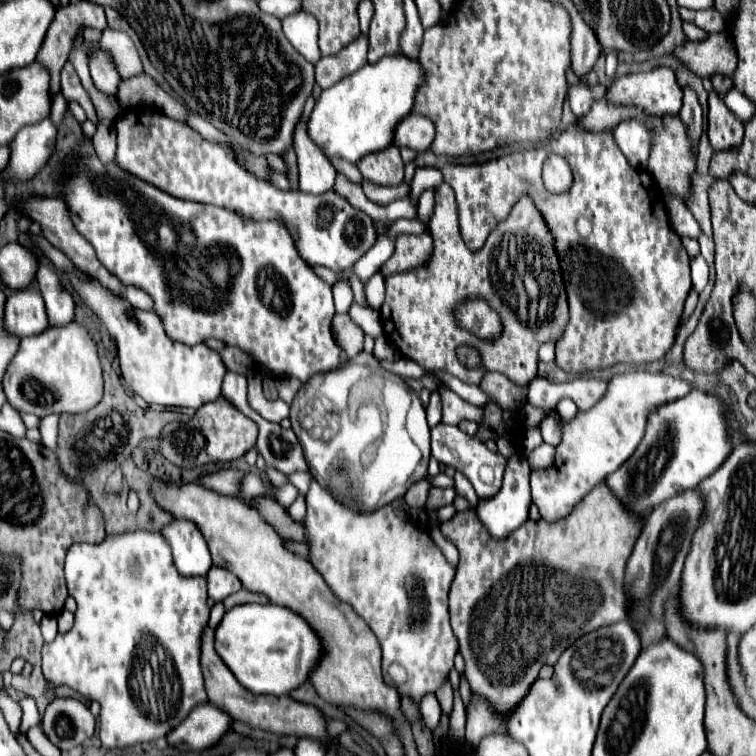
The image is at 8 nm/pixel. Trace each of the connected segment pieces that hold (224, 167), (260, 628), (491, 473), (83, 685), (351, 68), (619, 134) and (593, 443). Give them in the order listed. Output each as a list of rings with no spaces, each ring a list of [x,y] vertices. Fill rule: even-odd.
[[[136,107],[132,109],[132,115],[118,115],[114,127],[118,135],[116,165],[120,165],[120,169],[174,197],[220,205],[254,221],[286,219],[286,225],[296,239],[296,247],[308,265],[346,271],[376,243],[378,233],[372,217],[352,207],[348,199],[334,189],[322,195],[280,191],[238,165],[222,145],[206,141],[190,125],[170,119],[160,109]],[[352,237],[356,237],[356,243],[352,243]]]
[[[248,603],[236,605],[226,611],[224,619],[216,627],[216,653],[222,657],[228,669],[240,681],[240,685],[246,687],[250,693],[286,695],[306,681],[308,669],[316,665],[316,653],[320,653],[320,645],[316,645],[316,637],[312,637],[312,629],[308,629],[308,623],[290,609],[284,609],[274,603],[270,605]]]
[[[438,423],[432,429],[432,457],[436,457],[438,463],[450,465],[456,471],[460,471],[462,475],[466,475],[468,481],[472,483],[472,487],[476,489],[478,497],[496,495],[500,485],[502,485],[506,457],[502,457],[500,453],[492,453],[486,447],[486,443],[478,439],[478,435],[468,435],[468,433],[460,431],[458,427],[450,427],[450,425]]]
[[[132,531],[132,533],[124,533],[124,535],[108,535],[102,543],[74,543],[68,553],[66,553],[66,565],[64,565],[64,573],[66,573],[66,583],[68,583],[68,591],[70,595],[76,599],[78,603],[78,611],[76,611],[76,621],[74,621],[74,627],[62,635],[62,637],[56,637],[52,643],[46,643],[44,649],[42,649],[42,671],[46,675],[46,679],[50,683],[56,683],[56,685],[68,685],[72,689],[76,689],[82,697],[86,699],[94,699],[100,703],[100,741],[104,747],[108,749],[114,749],[114,747],[130,747],[130,745],[136,745],[136,743],[142,743],[142,741],[152,741],[152,739],[160,739],[164,737],[170,729],[174,729],[176,725],[180,725],[188,713],[198,707],[198,705],[204,705],[208,703],[208,695],[206,695],[206,689],[204,689],[204,679],[202,679],[202,671],[200,671],[200,633],[204,629],[204,625],[208,623],[208,605],[206,605],[206,577],[184,577],[178,573],[174,561],[172,561],[172,553],[170,553],[170,547],[168,543],[164,541],[164,537],[160,533],[152,533],[152,531]],[[142,633],[152,633],[158,637],[158,641],[162,643],[162,647],[166,649],[166,653],[170,653],[170,659],[174,663],[174,669],[176,669],[176,677],[180,679],[180,695],[174,697],[174,703],[170,703],[170,719],[152,719],[148,713],[140,711],[138,705],[134,703],[134,699],[130,697],[130,689],[128,689],[128,673],[130,673],[130,663],[132,663],[132,657],[134,657],[134,649],[142,637]]]
[[[360,33],[360,37],[354,39],[340,53],[336,53],[332,57],[322,57],[316,63],[316,81],[318,81],[318,85],[322,89],[328,89],[330,85],[340,81],[342,77],[346,77],[346,75],[354,73],[356,69],[364,67],[368,63],[366,53],[368,53],[368,37],[364,33]]]
[[[638,119],[622,121],[614,127],[614,137],[622,153],[628,157],[630,165],[634,169],[646,169],[652,149],[652,137],[654,137],[650,123]]]
[[[634,371],[612,377],[604,397],[594,407],[588,411],[578,411],[574,419],[564,421],[562,441],[556,449],[554,465],[532,471],[532,499],[538,505],[540,515],[546,521],[558,521],[560,517],[566,517],[596,483],[604,481],[606,475],[616,471],[636,451],[644,437],[648,415],[656,407],[688,395],[690,389],[692,387],[688,381],[664,373]]]

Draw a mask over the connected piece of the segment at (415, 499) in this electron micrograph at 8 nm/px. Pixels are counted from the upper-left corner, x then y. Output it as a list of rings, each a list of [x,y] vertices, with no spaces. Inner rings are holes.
[[[420,479],[420,481],[416,481],[416,483],[406,491],[404,501],[406,501],[410,507],[424,507],[428,489],[430,489],[430,483],[428,483],[426,479]]]

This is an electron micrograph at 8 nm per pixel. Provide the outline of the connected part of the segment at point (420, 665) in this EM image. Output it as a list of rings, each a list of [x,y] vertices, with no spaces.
[[[312,479],[310,491],[306,493],[306,505],[308,513],[304,525],[312,549],[310,561],[316,571],[328,581],[336,597],[350,603],[376,635],[384,655],[384,675],[388,675],[388,667],[392,663],[398,663],[406,669],[410,681],[410,689],[398,689],[400,695],[410,695],[420,701],[422,695],[434,693],[448,677],[454,665],[454,655],[458,651],[458,639],[452,633],[448,617],[448,591],[454,579],[454,569],[442,555],[440,547],[424,529],[416,529],[414,525],[400,519],[392,511],[392,505],[384,505],[370,513],[354,511],[352,507],[346,507],[338,497],[334,497],[332,491],[328,491],[316,479]]]

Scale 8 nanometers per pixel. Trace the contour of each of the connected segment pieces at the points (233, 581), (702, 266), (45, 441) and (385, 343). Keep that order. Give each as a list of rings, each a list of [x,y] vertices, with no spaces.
[[[212,567],[208,571],[208,597],[212,597],[214,601],[224,601],[230,593],[236,593],[242,583],[240,579],[234,577],[234,573],[230,573],[224,567]]]
[[[698,255],[696,259],[690,261],[690,267],[692,267],[692,287],[700,293],[700,291],[706,287],[706,283],[708,283],[708,265],[706,265],[706,261]]]
[[[48,415],[42,419],[42,425],[40,425],[42,445],[50,447],[52,451],[56,451],[56,445],[58,445],[58,422],[59,415]]]
[[[385,335],[375,339],[373,354],[378,360],[396,361],[399,359],[396,348],[388,341]]]

